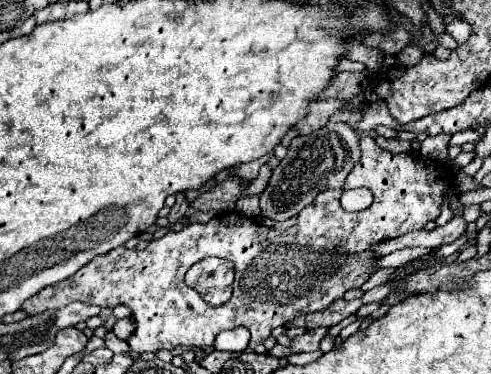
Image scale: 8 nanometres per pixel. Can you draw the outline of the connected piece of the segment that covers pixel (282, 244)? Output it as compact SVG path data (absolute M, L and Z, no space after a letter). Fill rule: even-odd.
M368 136L360 140L360 148L362 148L362 160L352 168L352 174L348 176L342 190L368 188L374 194L374 202L364 212L342 210L340 206L342 190L324 190L314 198L312 204L308 204L298 214L296 224L288 230L260 226L252 222L250 218L240 216L238 212L220 214L220 216L214 216L206 224L190 224L190 226L184 226L180 232L168 232L166 236L152 240L146 250L126 250L124 246L120 246L108 254L96 256L68 280L62 280L60 284L40 290L36 296L26 300L20 310L30 316L30 314L40 314L52 308L64 308L66 304L76 302L76 300L86 302L86 304L96 304L100 308L114 308L122 304L132 310L132 318L136 320L136 330L128 338L128 344L136 354L172 350L174 346L190 346L190 348L214 346L218 332L232 330L238 326L248 328L252 334L250 344L244 352L254 352L254 346L262 344L276 326L284 326L286 322L292 322L294 318L310 314L310 312L322 312L334 300L342 298L348 290L360 288L376 270L378 258L374 256L374 250L372 250L374 244L404 236L414 230L422 230L428 222L440 216L444 196L448 194L452 186L452 170L448 166L442 166L442 162L434 162L424 156L390 154L382 150ZM206 256L226 258L234 264L234 270L236 270L232 298L230 302L222 306L206 304L202 296L198 296L196 290L184 284L186 270L194 262Z

